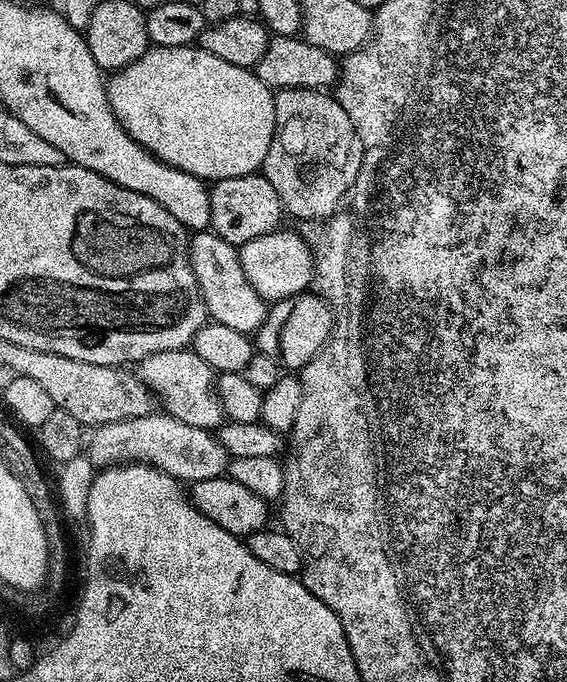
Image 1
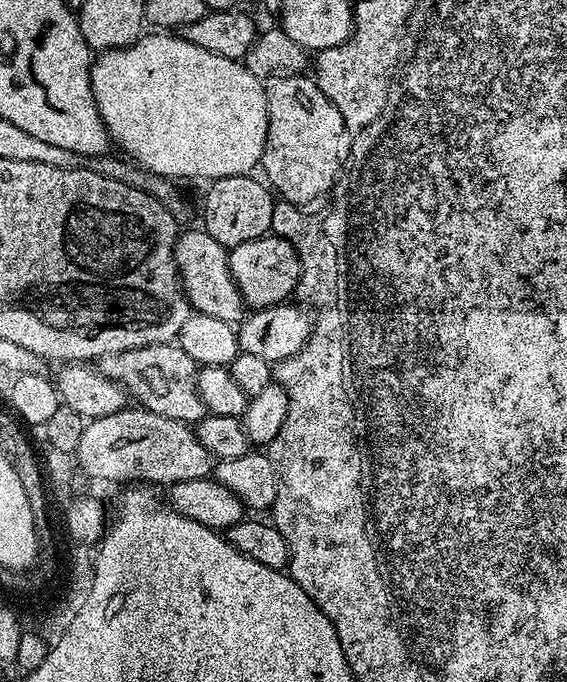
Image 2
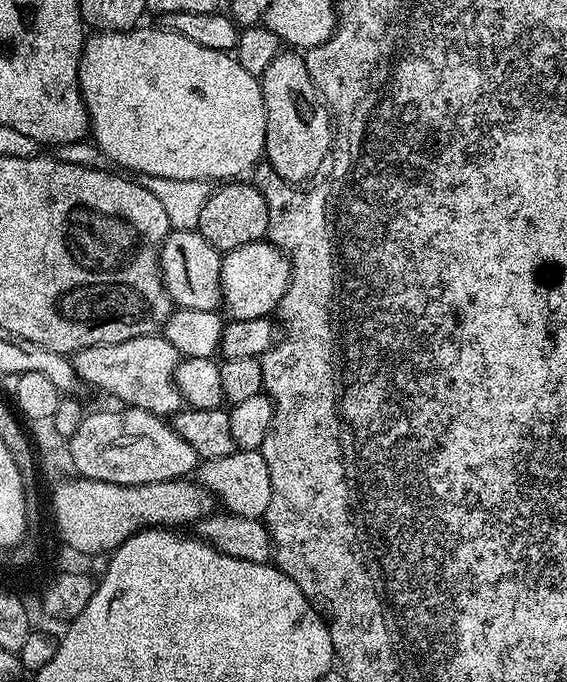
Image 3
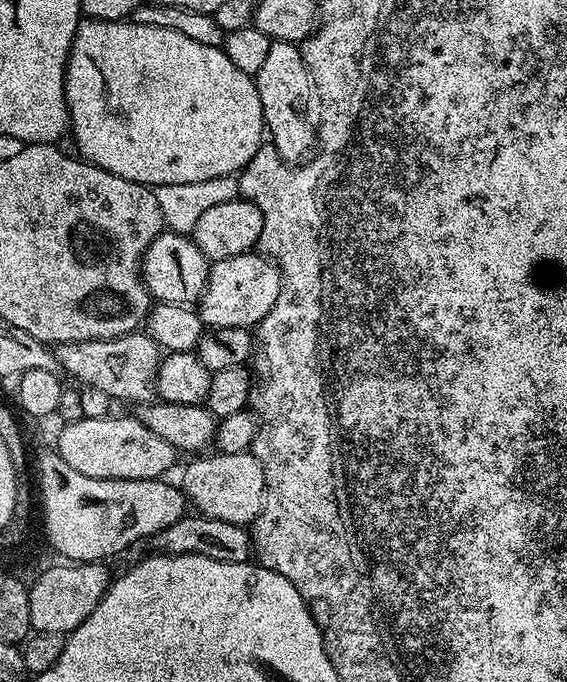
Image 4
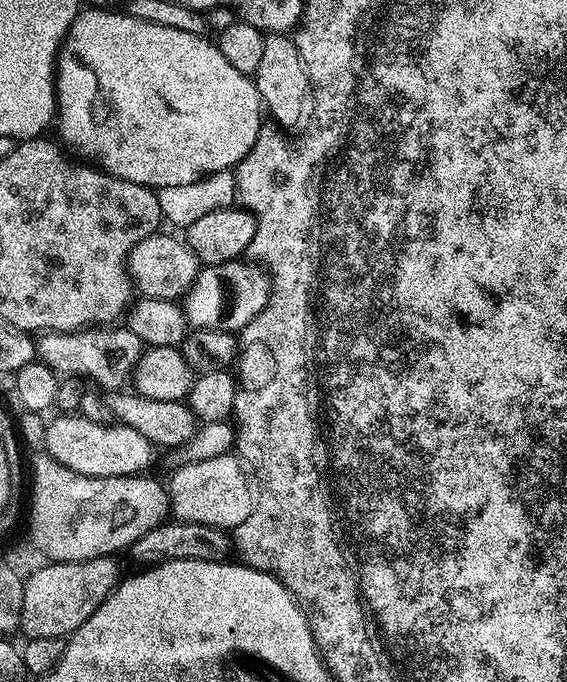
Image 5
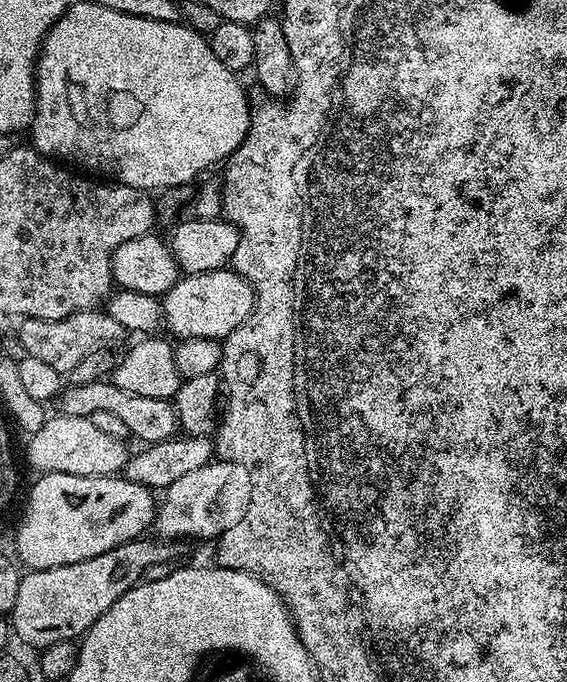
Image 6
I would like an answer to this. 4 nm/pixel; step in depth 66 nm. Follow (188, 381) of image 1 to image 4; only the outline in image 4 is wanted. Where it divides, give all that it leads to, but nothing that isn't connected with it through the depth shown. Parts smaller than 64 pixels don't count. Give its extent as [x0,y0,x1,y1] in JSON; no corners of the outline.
[54,331,162,402]

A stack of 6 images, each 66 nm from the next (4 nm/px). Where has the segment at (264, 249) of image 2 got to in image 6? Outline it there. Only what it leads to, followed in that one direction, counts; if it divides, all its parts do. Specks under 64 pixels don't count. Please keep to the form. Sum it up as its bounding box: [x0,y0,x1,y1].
[162,268,256,341]

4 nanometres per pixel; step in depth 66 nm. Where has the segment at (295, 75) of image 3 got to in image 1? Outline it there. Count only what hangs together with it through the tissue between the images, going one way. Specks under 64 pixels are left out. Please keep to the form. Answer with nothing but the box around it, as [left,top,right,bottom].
[262,88,354,222]

